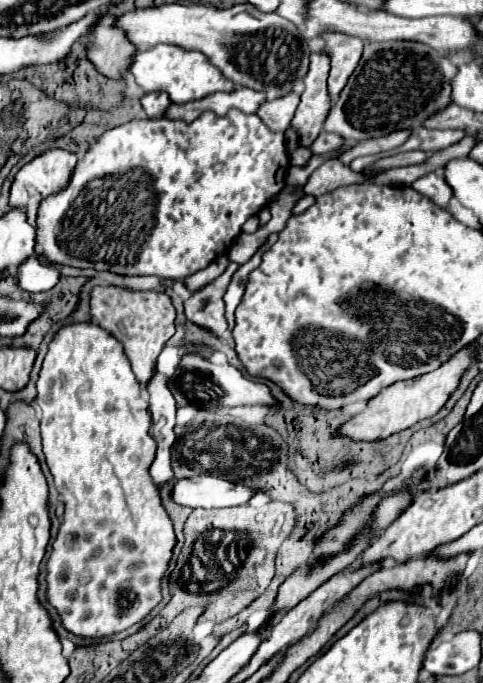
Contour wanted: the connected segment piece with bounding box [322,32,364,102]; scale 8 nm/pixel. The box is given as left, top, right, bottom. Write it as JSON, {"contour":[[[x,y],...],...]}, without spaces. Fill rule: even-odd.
{"contour":[[[334,32],[334,36],[322,36],[326,40],[326,54],[332,60],[330,76],[328,76],[328,94],[330,100],[336,102],[338,94],[346,86],[350,74],[358,66],[364,50],[364,42],[356,36],[342,36]]]}

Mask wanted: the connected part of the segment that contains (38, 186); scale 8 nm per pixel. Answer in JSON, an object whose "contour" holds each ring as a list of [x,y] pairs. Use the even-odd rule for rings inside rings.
{"contour":[[[52,148],[46,150],[44,154],[40,154],[38,158],[34,158],[32,162],[24,164],[20,168],[20,172],[16,174],[14,182],[12,182],[12,190],[10,190],[10,206],[12,208],[20,208],[24,206],[28,212],[28,222],[36,228],[36,218],[38,218],[38,208],[40,202],[56,192],[62,192],[64,188],[68,188],[70,184],[70,176],[74,172],[78,164],[78,156],[68,152],[68,150],[60,150],[60,148]]]}

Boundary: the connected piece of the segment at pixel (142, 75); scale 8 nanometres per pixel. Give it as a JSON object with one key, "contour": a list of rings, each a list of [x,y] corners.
{"contour":[[[154,46],[144,52],[136,52],[130,64],[130,74],[144,92],[166,92],[174,104],[186,104],[206,98],[216,92],[232,92],[234,84],[226,80],[200,52],[186,52],[174,46]]]}

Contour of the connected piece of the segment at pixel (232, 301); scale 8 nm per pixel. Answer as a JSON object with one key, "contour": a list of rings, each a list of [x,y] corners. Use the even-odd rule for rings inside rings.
{"contour":[[[270,234],[268,240],[266,240],[266,244],[262,244],[262,246],[258,248],[258,252],[256,252],[246,264],[242,264],[242,266],[236,270],[236,274],[232,276],[232,282],[230,282],[230,286],[228,286],[228,292],[224,294],[224,302],[226,302],[226,320],[228,320],[228,333],[231,334],[232,326],[235,326],[234,312],[236,306],[240,304],[242,296],[244,296],[244,284],[246,284],[246,280],[248,280],[248,274],[250,274],[254,268],[258,268],[260,260],[262,260],[262,254],[264,254],[266,250],[270,250],[272,244],[274,244],[276,240],[278,240],[278,234]]]}

